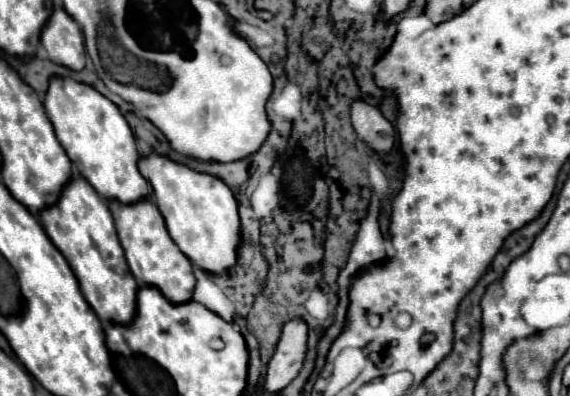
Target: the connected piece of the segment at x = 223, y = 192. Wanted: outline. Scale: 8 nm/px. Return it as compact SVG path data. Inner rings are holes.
M159 154L141 158L139 170L153 186L155 204L165 218L171 240L193 266L209 274L225 274L231 270L235 266L235 250L239 248L239 214L231 188L215 176L195 172Z

